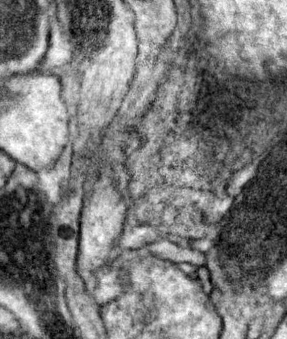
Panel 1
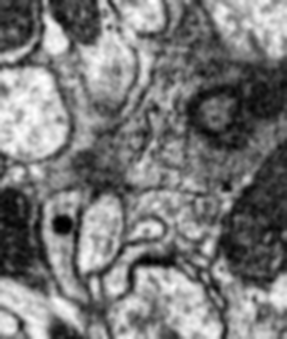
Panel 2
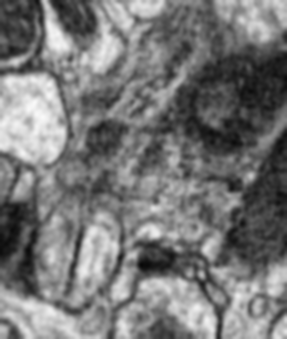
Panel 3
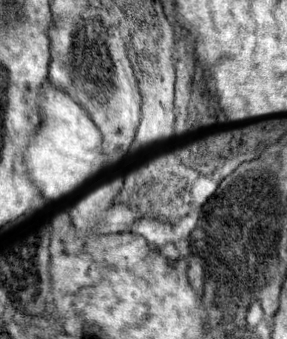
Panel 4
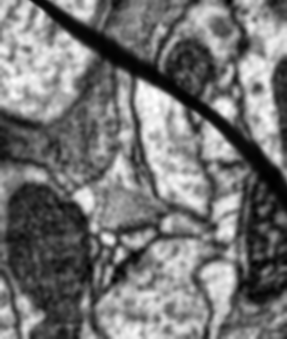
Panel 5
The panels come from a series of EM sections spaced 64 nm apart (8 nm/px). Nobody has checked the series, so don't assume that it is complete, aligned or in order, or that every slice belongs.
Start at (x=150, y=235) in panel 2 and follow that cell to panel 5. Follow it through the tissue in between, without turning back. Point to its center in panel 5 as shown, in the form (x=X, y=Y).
(x=177, y=223)

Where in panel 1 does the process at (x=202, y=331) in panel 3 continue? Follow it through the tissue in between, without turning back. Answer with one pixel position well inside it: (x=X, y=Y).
(x=164, y=325)

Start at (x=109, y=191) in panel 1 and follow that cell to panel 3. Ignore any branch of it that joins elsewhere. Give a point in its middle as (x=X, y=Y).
(x=101, y=249)

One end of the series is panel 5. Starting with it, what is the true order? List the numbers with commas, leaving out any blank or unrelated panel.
5, 4, 1, 2, 3

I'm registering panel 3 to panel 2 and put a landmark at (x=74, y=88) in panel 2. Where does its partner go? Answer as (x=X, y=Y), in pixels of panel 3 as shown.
(x=72, y=91)

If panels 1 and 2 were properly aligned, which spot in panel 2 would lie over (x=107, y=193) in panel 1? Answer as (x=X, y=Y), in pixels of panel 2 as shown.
(x=112, y=186)

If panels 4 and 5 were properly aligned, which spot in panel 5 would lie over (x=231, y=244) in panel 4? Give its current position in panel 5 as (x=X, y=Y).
(x=55, y=249)

